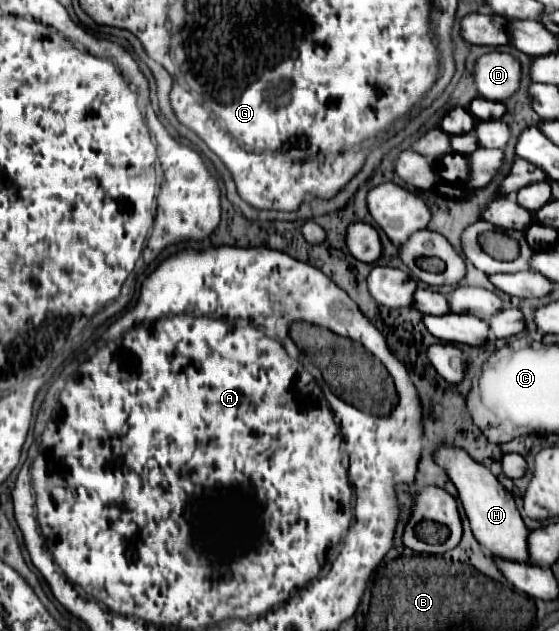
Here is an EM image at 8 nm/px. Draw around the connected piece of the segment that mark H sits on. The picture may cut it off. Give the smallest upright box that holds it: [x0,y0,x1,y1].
[435,448,535,564]

